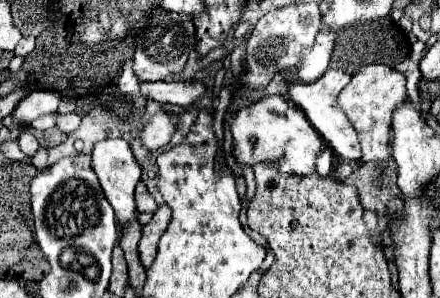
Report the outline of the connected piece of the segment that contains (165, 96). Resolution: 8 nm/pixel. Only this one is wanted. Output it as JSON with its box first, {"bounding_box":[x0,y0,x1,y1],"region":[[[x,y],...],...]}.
{"bounding_box":[141,81,205,107],"region":[[[143,81],[141,83],[141,95],[149,97],[159,103],[169,103],[177,107],[187,107],[191,105],[197,97],[205,93],[205,87],[201,83],[165,83],[165,81]]]}

